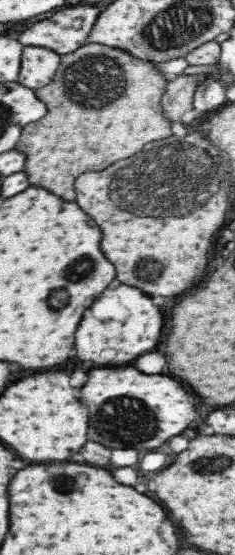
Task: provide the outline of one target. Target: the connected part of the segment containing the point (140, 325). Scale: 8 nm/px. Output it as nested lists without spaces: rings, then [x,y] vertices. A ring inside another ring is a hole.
[[[119,285],[115,289],[107,289],[101,297],[87,309],[83,321],[75,333],[75,349],[81,361],[93,365],[125,365],[139,355],[153,351],[161,339],[163,331],[163,315],[153,299],[145,295],[137,287]],[[121,353],[121,357],[117,357]]]

